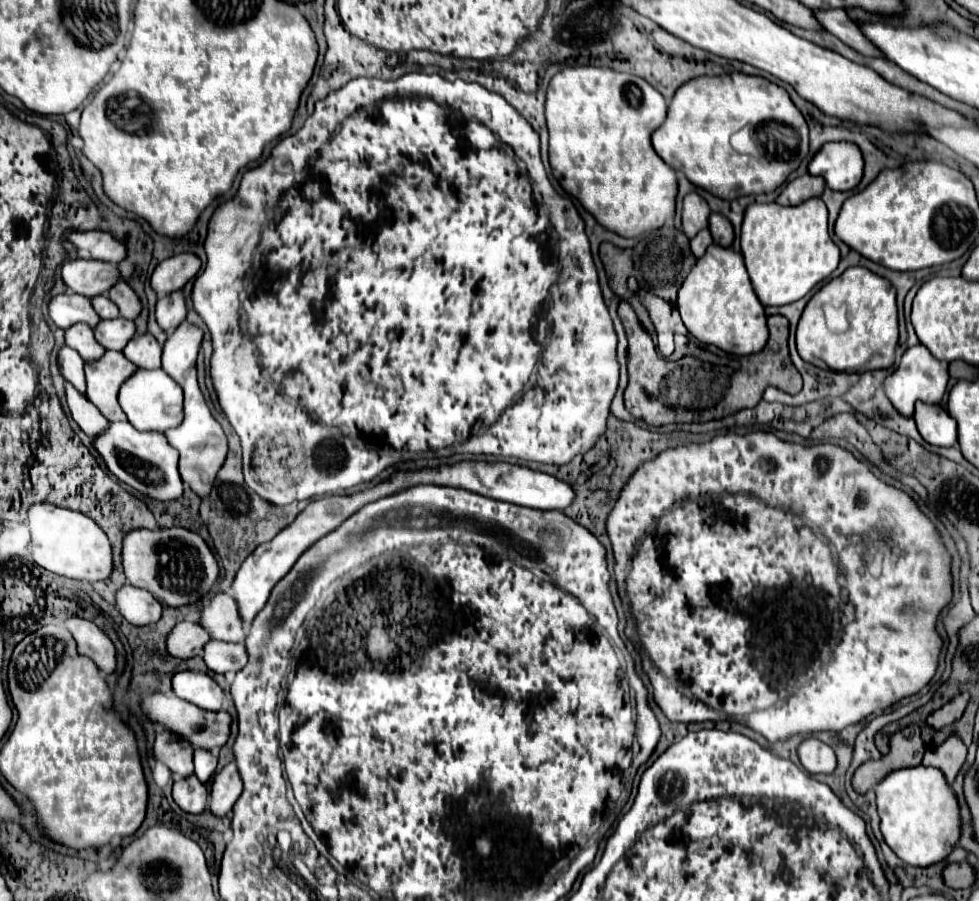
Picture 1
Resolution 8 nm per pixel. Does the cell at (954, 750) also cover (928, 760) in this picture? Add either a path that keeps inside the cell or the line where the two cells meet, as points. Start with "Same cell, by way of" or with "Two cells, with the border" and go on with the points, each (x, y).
Same cell, by way of (941, 756)

